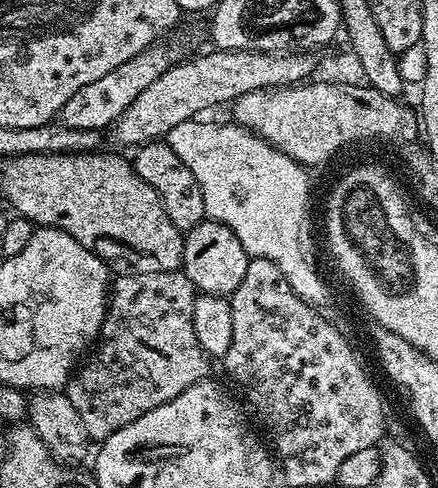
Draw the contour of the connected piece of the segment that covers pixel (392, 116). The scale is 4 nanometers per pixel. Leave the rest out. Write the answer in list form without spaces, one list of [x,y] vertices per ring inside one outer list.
[[[336,82],[299,83],[280,89],[257,89],[248,91],[248,95],[240,95],[232,103],[233,120],[244,129],[263,137],[269,145],[288,155],[303,167],[322,165],[329,157],[334,157],[345,145],[353,141],[370,141],[379,137],[382,141],[418,141],[420,137],[420,117],[397,97],[389,97],[370,85],[340,85]]]

